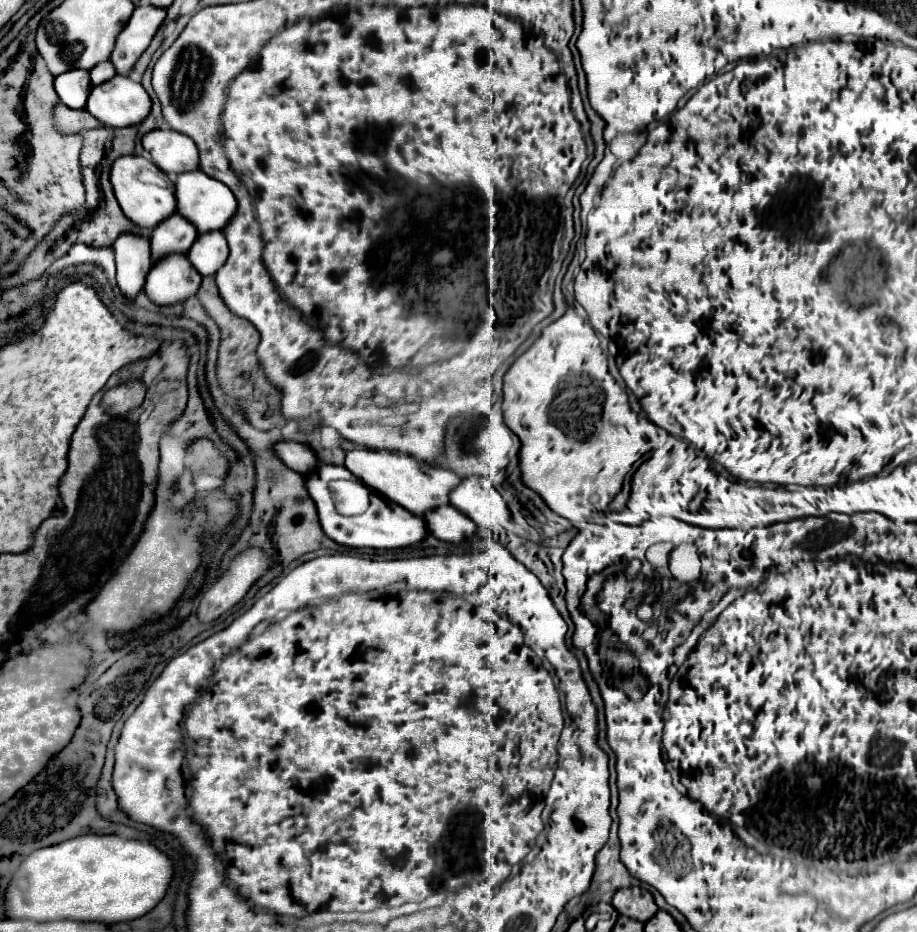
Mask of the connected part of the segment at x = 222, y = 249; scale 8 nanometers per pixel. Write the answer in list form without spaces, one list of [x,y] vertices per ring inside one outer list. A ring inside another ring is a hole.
[[[220,230],[200,234],[192,244],[192,250],[188,250],[188,258],[202,276],[216,274],[228,258],[228,244],[224,234]]]

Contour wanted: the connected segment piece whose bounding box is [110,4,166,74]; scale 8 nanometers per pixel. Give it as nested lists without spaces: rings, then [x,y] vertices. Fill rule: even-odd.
[[[140,4],[134,8],[128,24],[118,34],[116,46],[110,56],[118,74],[128,74],[128,70],[136,64],[136,58],[140,58],[140,54],[148,48],[164,18],[164,8],[156,8],[152,4]]]

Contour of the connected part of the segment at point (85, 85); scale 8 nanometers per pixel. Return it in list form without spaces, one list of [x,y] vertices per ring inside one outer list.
[[[68,70],[54,78],[54,88],[62,104],[68,108],[84,108],[92,82],[88,70]]]

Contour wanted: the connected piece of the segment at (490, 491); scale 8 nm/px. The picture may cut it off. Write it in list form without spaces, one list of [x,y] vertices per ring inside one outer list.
[[[484,476],[462,478],[460,484],[450,490],[450,504],[472,518],[472,522],[480,528],[504,524],[498,522],[498,516],[506,516],[506,502]]]

